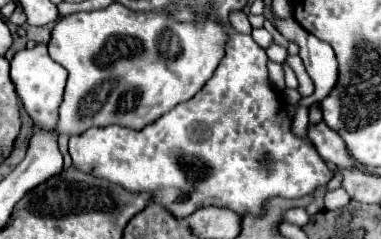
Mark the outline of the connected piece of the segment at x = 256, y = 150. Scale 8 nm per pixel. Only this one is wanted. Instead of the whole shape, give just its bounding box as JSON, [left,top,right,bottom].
[68,32,332,219]

